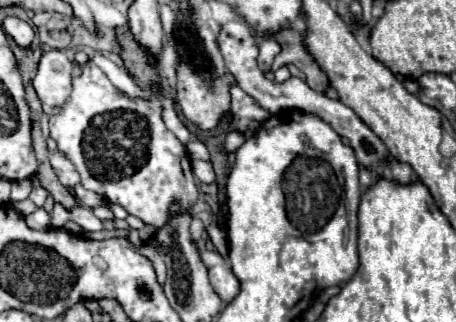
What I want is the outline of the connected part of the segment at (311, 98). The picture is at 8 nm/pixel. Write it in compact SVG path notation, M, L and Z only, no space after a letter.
M232 20L226 26L222 26L222 32L218 36L218 48L222 52L224 62L228 64L228 70L236 76L240 88L250 94L262 108L266 108L270 114L284 114L284 112L306 112L306 114L316 114L320 116L324 122L328 122L340 136L350 140L350 146L356 152L356 158L362 166L372 166L374 162L382 162L388 154L384 142L354 114L354 110L350 110L348 106L344 106L340 100L332 100L326 94L314 92L312 88L308 88L306 82L298 80L298 78L290 78L284 84L274 84L272 80L266 80L266 76L258 70L256 58L258 58L258 44L248 28L248 24L240 22L240 20Z

